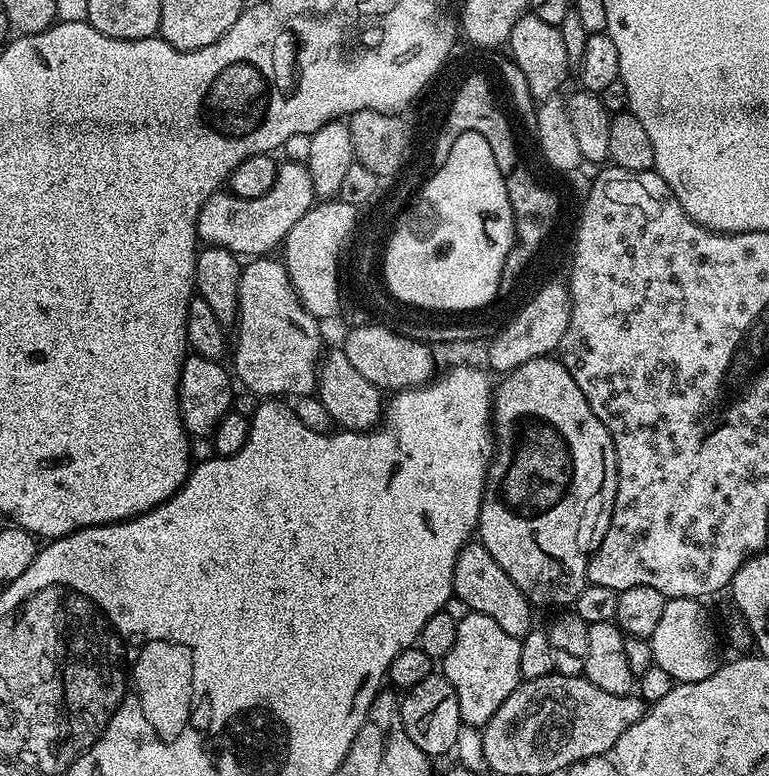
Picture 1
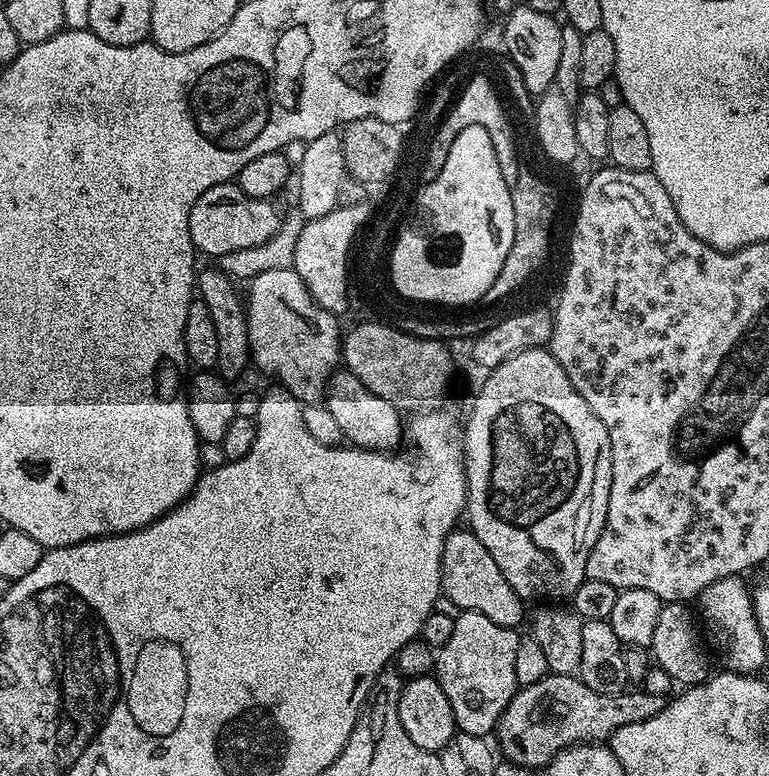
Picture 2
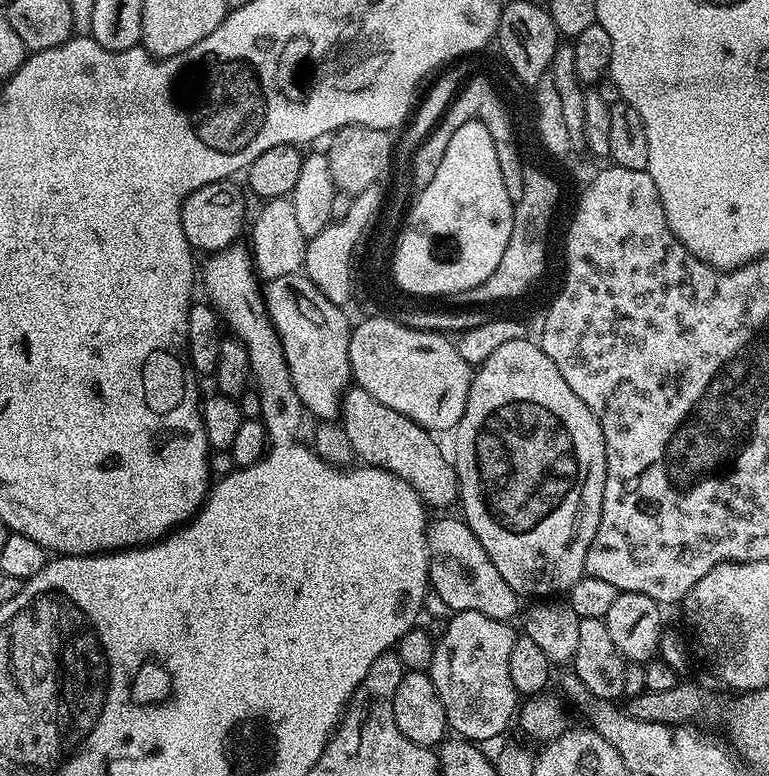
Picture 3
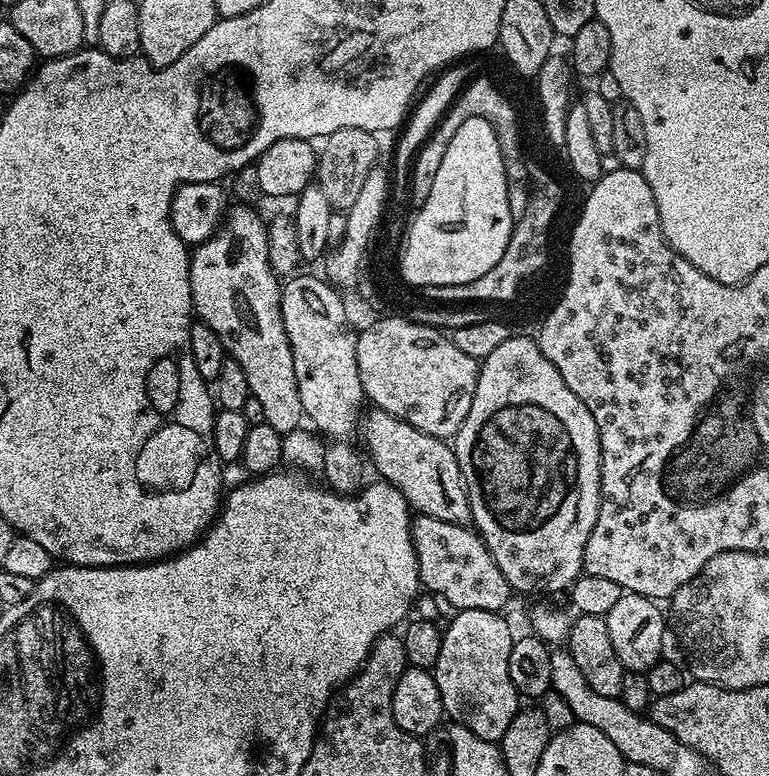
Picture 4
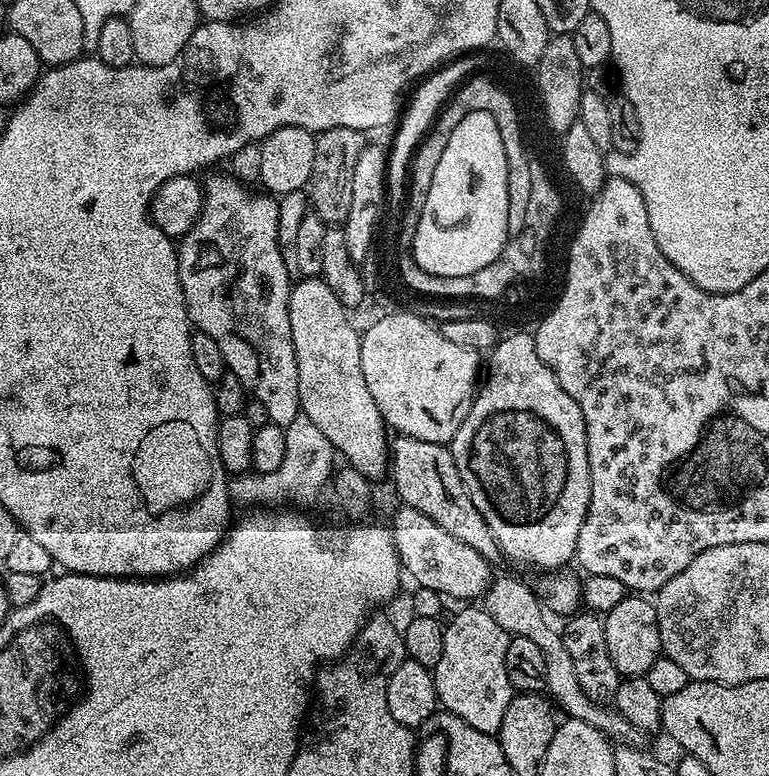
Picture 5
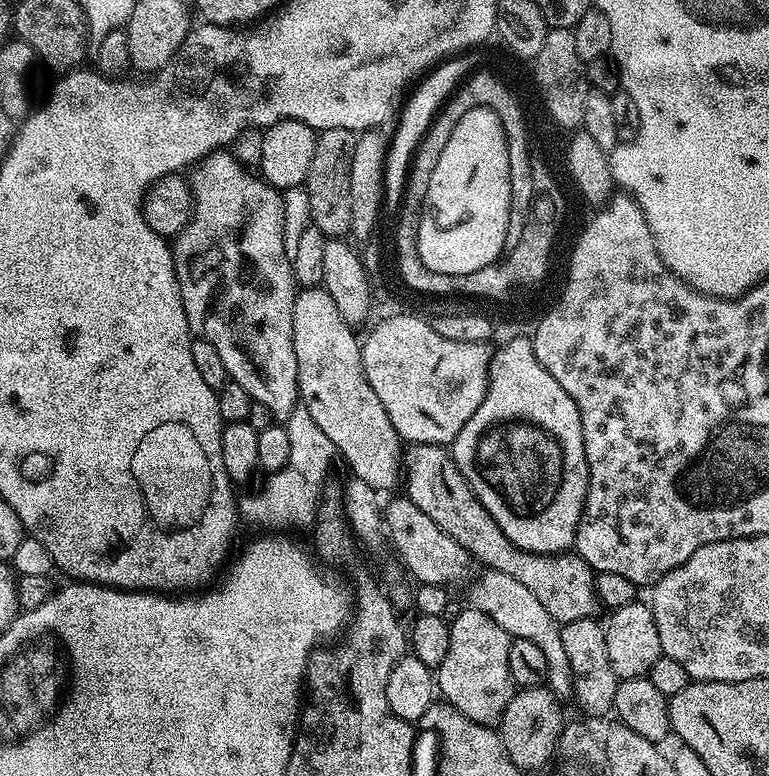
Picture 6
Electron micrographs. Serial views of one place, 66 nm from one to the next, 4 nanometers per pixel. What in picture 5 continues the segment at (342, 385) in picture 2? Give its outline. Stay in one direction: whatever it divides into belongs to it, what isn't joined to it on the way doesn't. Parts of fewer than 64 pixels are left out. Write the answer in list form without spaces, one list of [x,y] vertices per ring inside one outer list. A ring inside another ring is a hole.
[[[397,435],[390,444],[390,480],[391,476],[403,507],[418,510],[418,514],[426,514],[426,518],[438,522],[446,534],[454,534],[454,538],[478,550],[478,554],[482,554],[482,558],[489,562],[501,559],[500,544],[494,538],[490,526],[486,526],[482,514],[478,514],[478,506],[474,506],[462,482],[462,474],[458,474],[451,447]]]

